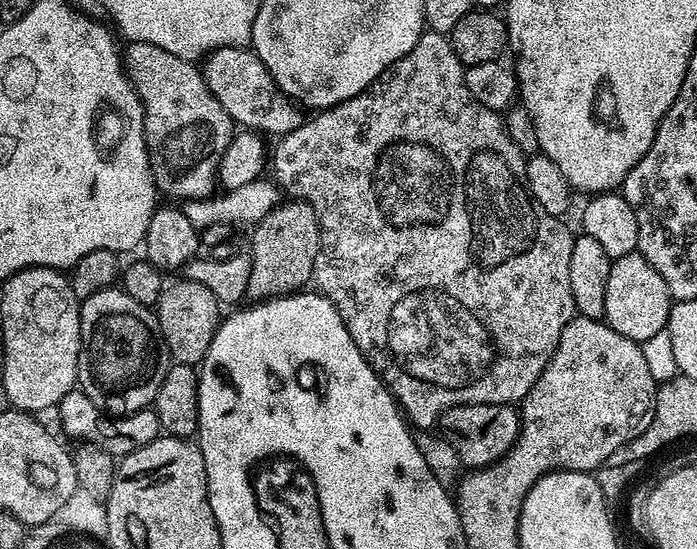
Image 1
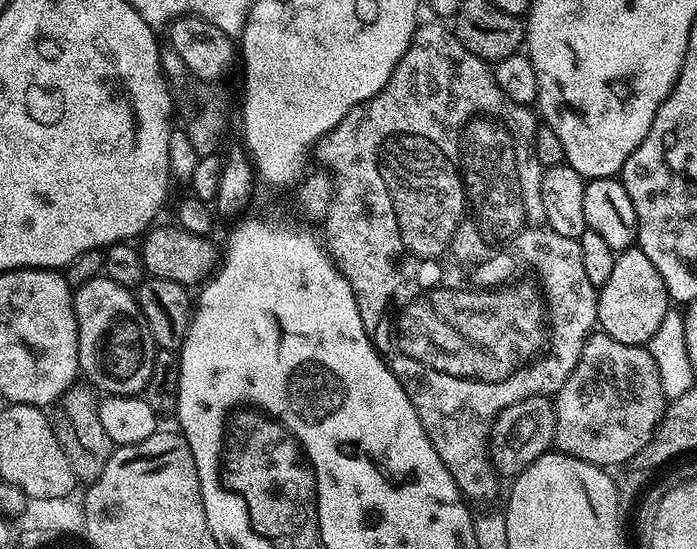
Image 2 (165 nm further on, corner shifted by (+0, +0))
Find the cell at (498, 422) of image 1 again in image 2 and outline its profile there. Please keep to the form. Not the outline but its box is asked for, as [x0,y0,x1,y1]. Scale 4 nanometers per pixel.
[490,395,556,478]

